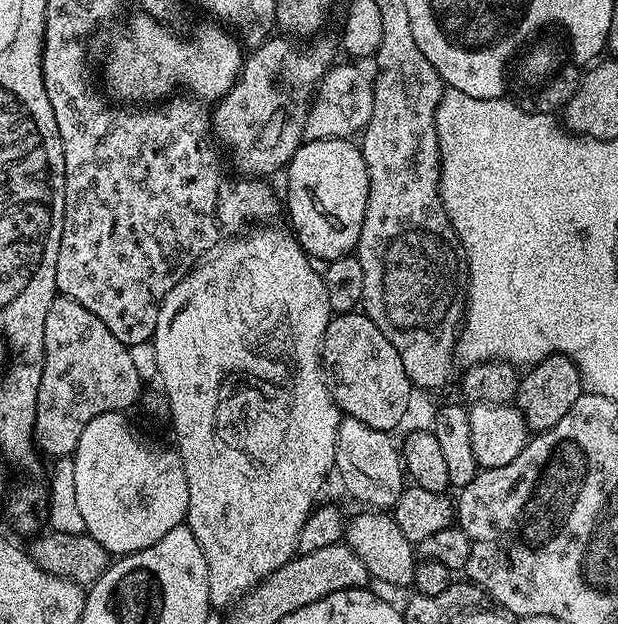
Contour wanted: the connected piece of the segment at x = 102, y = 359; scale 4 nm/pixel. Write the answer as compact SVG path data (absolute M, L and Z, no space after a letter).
M55 295L52 306L48 306L48 318L44 318L44 370L36 398L35 449L49 458L73 457L84 426L105 412L129 410L138 399L138 403L143 399L142 388L144 381L136 372L129 347L122 344L92 310L84 310L84 306L72 298Z

